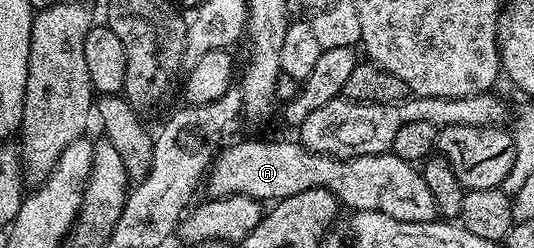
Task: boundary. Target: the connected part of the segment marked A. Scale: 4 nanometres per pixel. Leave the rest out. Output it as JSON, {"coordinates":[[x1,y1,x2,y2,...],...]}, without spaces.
{"coordinates":[[292,140,292,142,236,142,233,146,228,146,217,153,207,175,206,175,206,190,208,190,212,198,229,198,235,194,242,196,250,196,257,200,265,200,264,198,272,198,271,200,279,200,286,196,298,196,298,192,306,192,310,188,322,188,329,190,340,202,341,207,347,208,349,211,355,212,357,210,365,210,366,212,378,212,386,216,394,216,394,220,404,220,406,222,434,222,437,221,438,211,436,208,436,201,434,196,430,196,430,188,426,188,426,180,423,173,413,163,406,162,399,158,396,154,391,152,386,154,375,154,374,156,364,156,358,158,331,158,329,154,315,154,306,149,305,146,300,145,299,141]]}

